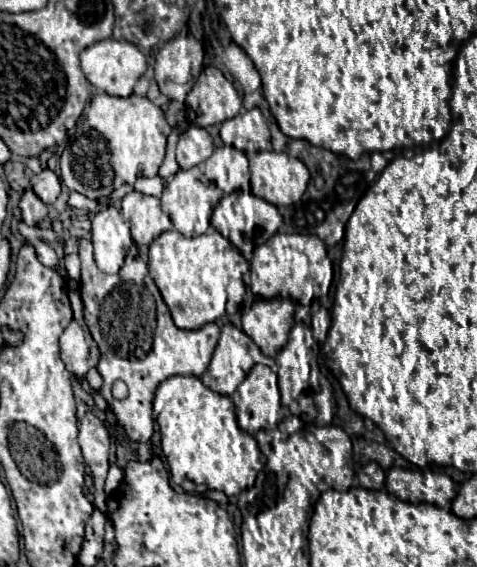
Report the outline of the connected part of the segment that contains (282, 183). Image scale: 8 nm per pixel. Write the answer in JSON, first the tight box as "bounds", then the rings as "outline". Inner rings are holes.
{"bounds":[237,151,309,211],"outline":[[[277,151],[256,152],[251,157],[245,153],[245,157],[249,163],[249,189],[237,189],[237,191],[252,192],[257,197],[269,201],[271,205],[275,205],[278,211],[280,207],[299,203],[299,199],[305,193],[307,183],[309,183],[309,171],[299,159],[293,159],[293,157],[289,157],[285,153],[277,153]]]}

